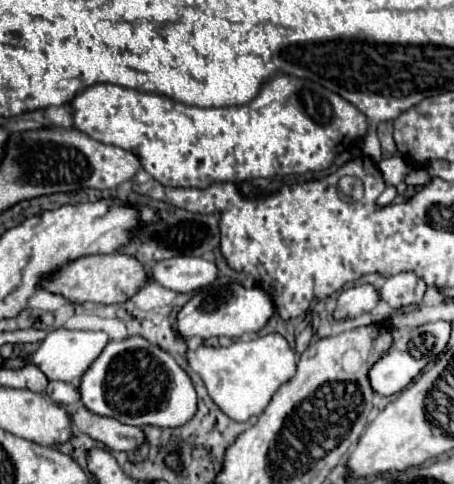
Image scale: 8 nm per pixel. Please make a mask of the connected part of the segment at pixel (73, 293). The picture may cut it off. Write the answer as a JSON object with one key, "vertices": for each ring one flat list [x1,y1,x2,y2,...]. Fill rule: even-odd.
{"vertices":[[111,253,111,255,81,257,65,267,61,267,53,277,43,279,41,287,51,293,59,293,73,303,91,301,91,303,111,305,111,303,125,303,147,283,149,283,149,275,145,275,143,263,137,263,137,259,133,259,133,255]]}

